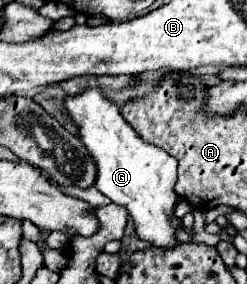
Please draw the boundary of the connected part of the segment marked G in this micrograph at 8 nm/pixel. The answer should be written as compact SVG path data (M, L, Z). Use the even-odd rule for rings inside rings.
M86 89L76 97L66 97L66 109L74 123L80 127L80 139L96 161L96 189L104 193L112 203L128 211L138 239L148 241L150 247L166 249L180 245L176 237L180 219L174 215L174 207L180 201L180 197L174 193L178 161L166 155L160 147L144 143L138 133L124 121L120 109L110 103L100 89Z

